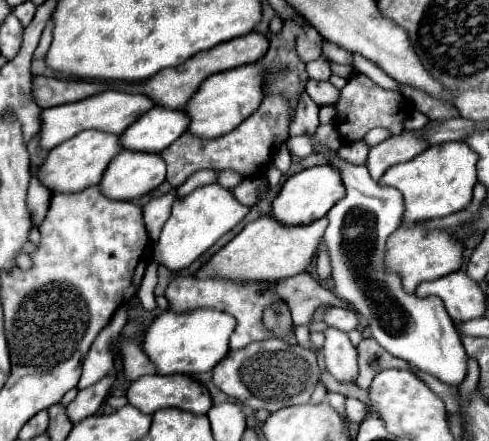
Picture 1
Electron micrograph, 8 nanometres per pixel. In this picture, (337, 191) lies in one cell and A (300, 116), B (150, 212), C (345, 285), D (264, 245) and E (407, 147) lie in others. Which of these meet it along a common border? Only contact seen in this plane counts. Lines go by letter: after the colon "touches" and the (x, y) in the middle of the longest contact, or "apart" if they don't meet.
A: apart
B: apart
C: touches (342, 183)
D: touches (295, 224)
E: apart

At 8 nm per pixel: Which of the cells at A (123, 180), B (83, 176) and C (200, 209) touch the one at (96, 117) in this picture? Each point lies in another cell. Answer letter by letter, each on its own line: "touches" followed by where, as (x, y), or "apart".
A: apart
B: touches (83, 131)
C: apart

